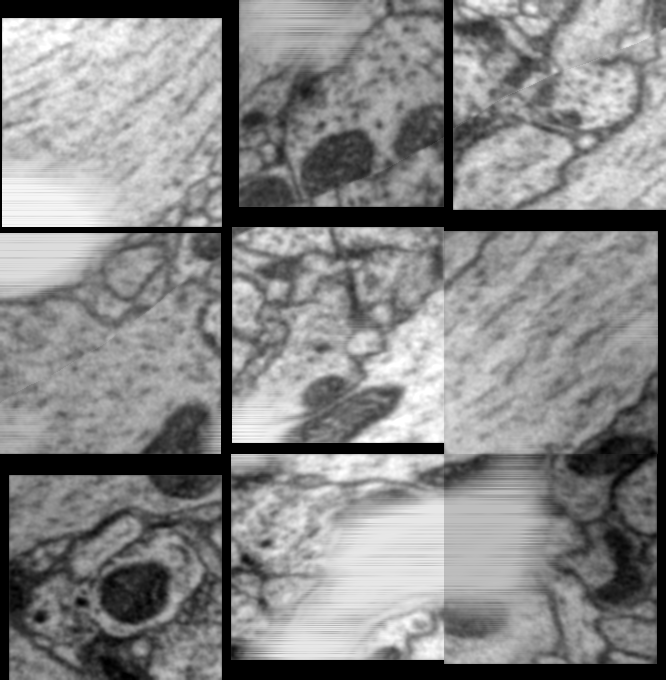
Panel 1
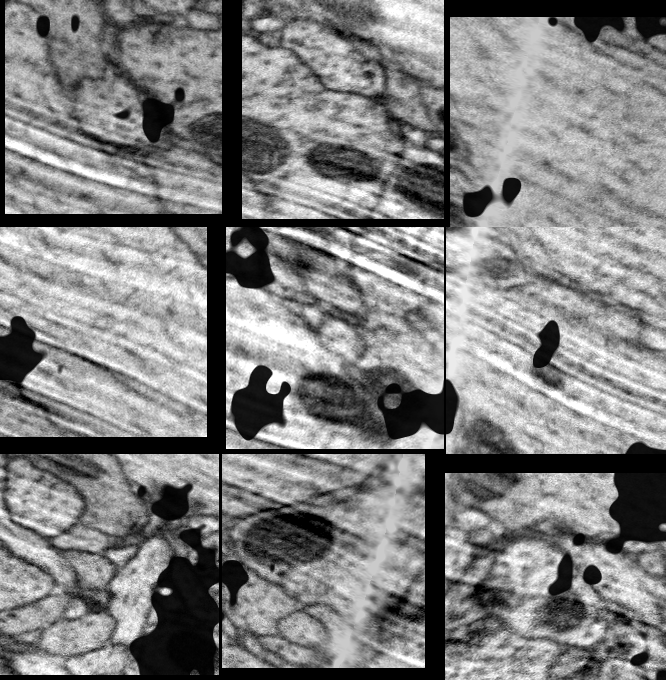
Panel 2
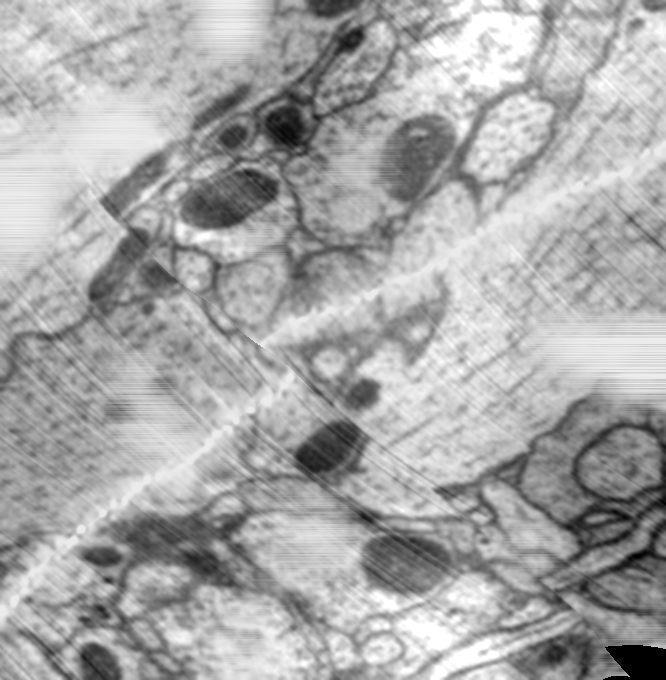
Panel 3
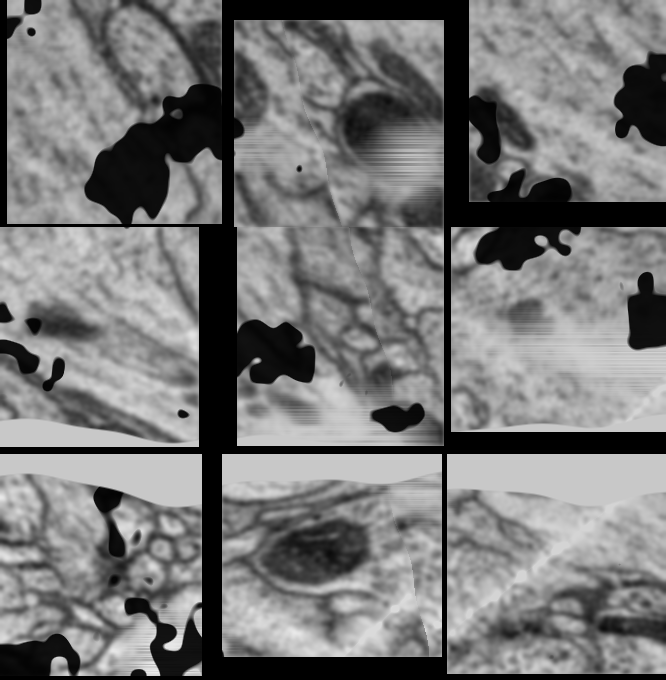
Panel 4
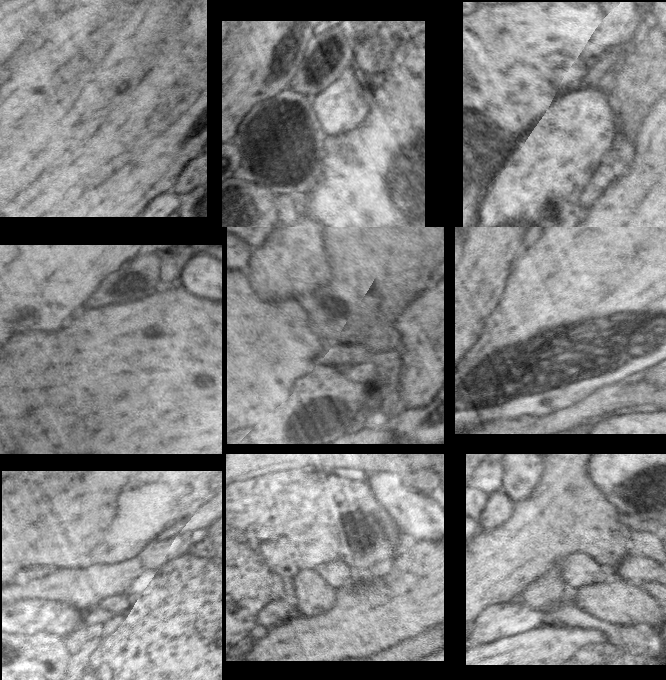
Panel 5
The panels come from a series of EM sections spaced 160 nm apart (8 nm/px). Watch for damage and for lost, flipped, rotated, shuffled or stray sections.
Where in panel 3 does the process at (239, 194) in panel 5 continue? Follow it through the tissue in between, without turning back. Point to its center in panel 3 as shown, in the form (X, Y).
(242, 211)

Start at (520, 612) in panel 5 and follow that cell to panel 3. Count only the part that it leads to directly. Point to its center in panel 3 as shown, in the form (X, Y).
(538, 608)

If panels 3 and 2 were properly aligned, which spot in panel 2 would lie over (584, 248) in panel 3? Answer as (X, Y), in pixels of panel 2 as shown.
(46, 253)

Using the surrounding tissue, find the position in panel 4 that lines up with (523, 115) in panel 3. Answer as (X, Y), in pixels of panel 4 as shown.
(126, 17)

